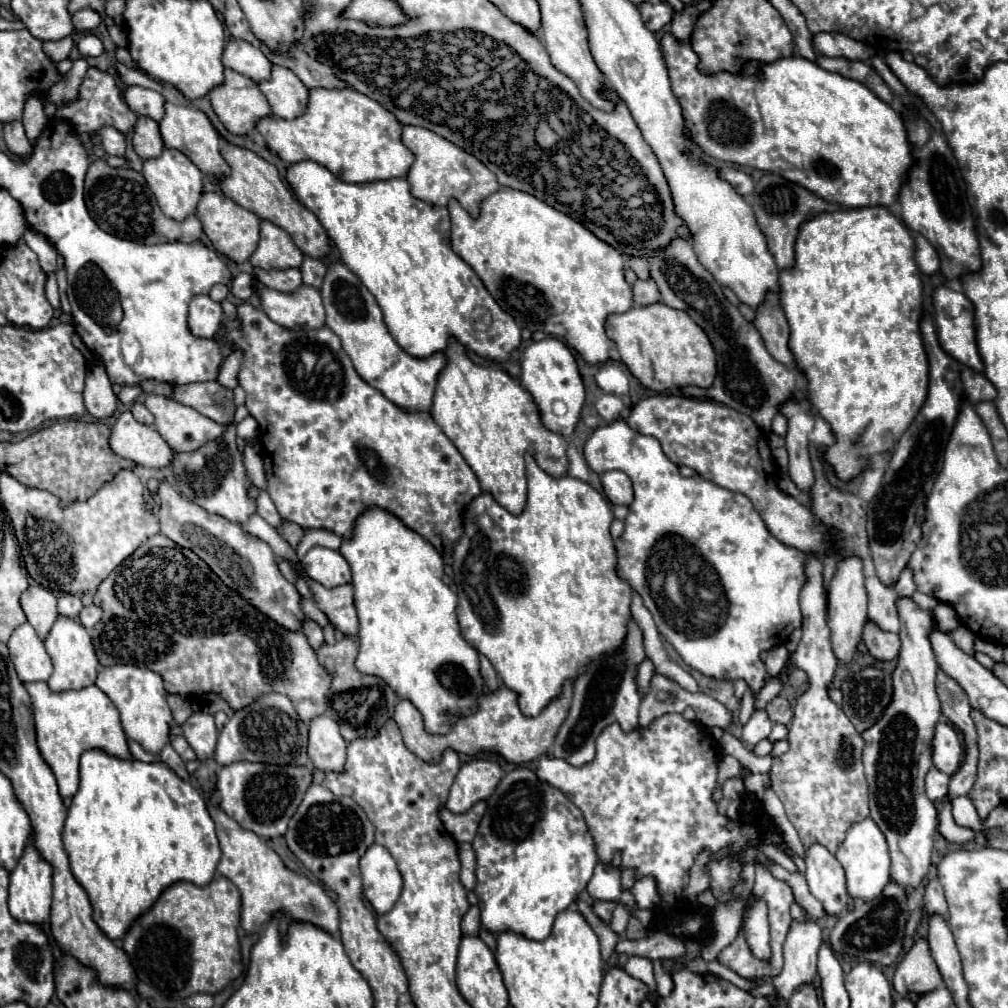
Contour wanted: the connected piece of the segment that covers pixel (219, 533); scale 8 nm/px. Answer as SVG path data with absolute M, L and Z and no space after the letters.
M169 483L159 485L159 521L161 521L161 533L175 541L181 547L193 549L197 557L201 557L217 577L229 589L241 593L245 601L249 601L259 613L265 613L265 617L277 621L281 627L289 631L301 631L303 621L307 619L301 609L301 595L295 589L293 583L289 583L275 561L275 553L271 547L253 537L251 533L245 533L239 523L231 523L221 515L211 515L205 509L201 509L197 503L185 499L175 487Z

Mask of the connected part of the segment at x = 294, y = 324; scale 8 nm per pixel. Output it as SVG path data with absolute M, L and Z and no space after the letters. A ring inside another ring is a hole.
M301 285L291 295L265 287L261 291L261 309L273 323L285 329L319 329L325 325L321 293L309 285Z

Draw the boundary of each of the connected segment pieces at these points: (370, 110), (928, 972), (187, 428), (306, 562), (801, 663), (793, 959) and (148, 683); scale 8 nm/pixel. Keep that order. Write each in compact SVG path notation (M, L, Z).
M311 89L309 107L303 117L293 121L265 117L257 131L265 137L267 147L285 163L317 161L337 179L349 183L387 181L389 177L407 177L415 155L403 145L403 125L383 105L355 89Z
M917 937L907 955L899 961L893 975L893 989L897 995L925 995L937 989L943 983L943 977L933 961L929 943L923 937Z
M147 395L145 401L147 409L155 415L155 429L161 433L161 437L169 443L169 447L177 453L191 453L197 451L201 445L205 445L207 441L215 441L217 437L221 437L221 433L225 433L225 425L215 423L213 419L201 415L199 411L195 411L193 407L181 405L169 397L161 397L161 395Z
M313 547L301 559L307 577L319 581L323 587L333 589L345 583L351 583L351 569L345 557L333 549Z
M811 557L807 561L807 583L801 589L801 613L803 613L803 637L791 659L809 675L807 691L795 703L795 717L789 727L789 751L773 759L771 787L785 805L785 813L797 829L805 849L809 845L825 845L831 853L845 839L849 825L869 817L869 795L863 773L863 737L853 729L853 723L831 701L829 685L833 681L837 659L829 641L827 627L827 601L821 579L821 561Z
M793 921L791 931L783 945L783 957L785 965L783 971L773 977L773 987L777 989L779 997L783 1001L789 1001L789 997L801 989L801 985L807 985L817 975L817 951L821 947L821 929L817 923L799 923Z
M113 665L113 667L101 667L95 685L115 703L121 715L121 723L125 729L125 735L133 741L137 741L145 751L159 755L163 745L171 743L171 727L175 725L173 713L165 701L165 689L163 679L153 673L139 669L135 665Z

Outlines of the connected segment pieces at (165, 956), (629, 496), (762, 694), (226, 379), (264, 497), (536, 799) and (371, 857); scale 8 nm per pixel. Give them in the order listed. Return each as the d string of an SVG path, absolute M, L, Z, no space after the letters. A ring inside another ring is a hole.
M215 877L207 887L197 887L189 881L173 883L161 893L157 903L131 925L123 939L123 949L133 963L137 979L173 999L187 999L195 993L215 995L223 991L243 973L241 949L237 939L239 911L239 889L225 877Z
M605 471L601 475L601 485L613 505L629 505L633 501L633 487L623 471Z
M779 677L771 679L771 681L769 681L769 683L755 695L755 709L765 709L765 705L767 705L773 697L777 697L781 685L783 685L783 683L781 683Z
M233 349L229 353L229 357L225 359L223 367L221 367L221 373L219 373L219 383L229 387L229 389L235 389L239 383L237 383L237 377L239 377L239 369L241 369L241 361L243 361L243 353L241 349Z
M253 487L251 495L253 495L255 501L257 501L257 515L261 515L269 525L281 527L281 525L283 525L283 519L281 519L281 515L277 513L273 501L269 499L269 493L267 493L267 491L259 491L259 489Z
M525 767L509 771L497 785L495 793L487 799L487 813L479 823L473 849L477 855L477 885L473 891L479 897L481 929L495 935L503 931L521 933L533 941L549 937L553 917L577 899L599 861L593 835L589 833L581 811L557 787L539 781L537 775Z
M371 845L361 857L363 895L377 915L387 913L401 895L403 879L391 853L381 845Z

